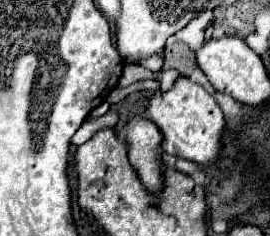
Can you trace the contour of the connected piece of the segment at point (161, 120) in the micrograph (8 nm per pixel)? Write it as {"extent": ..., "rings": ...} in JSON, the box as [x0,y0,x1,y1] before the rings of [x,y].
{"extent":[145,76,225,164],"rings":[[[179,76],[171,90],[155,92],[145,102],[145,118],[151,120],[163,134],[161,148],[171,156],[191,160],[195,164],[213,164],[219,156],[219,138],[225,126],[223,112],[215,98],[199,84]]]}

